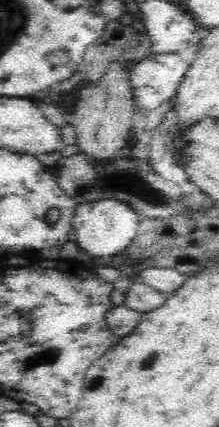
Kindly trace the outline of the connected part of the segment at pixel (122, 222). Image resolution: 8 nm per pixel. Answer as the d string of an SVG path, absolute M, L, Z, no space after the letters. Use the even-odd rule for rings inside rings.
M115 198L92 200L76 207L71 226L77 234L77 244L87 253L87 256L109 256L125 250L138 236L141 215L130 203Z

